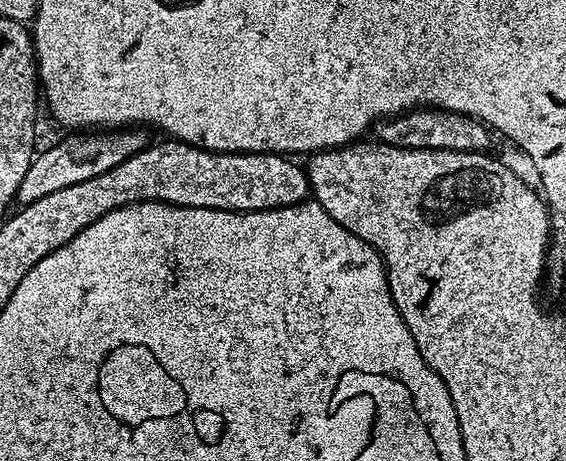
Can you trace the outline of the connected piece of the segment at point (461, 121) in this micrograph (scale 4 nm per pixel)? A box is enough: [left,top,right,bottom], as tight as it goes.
[374,108,494,154]

